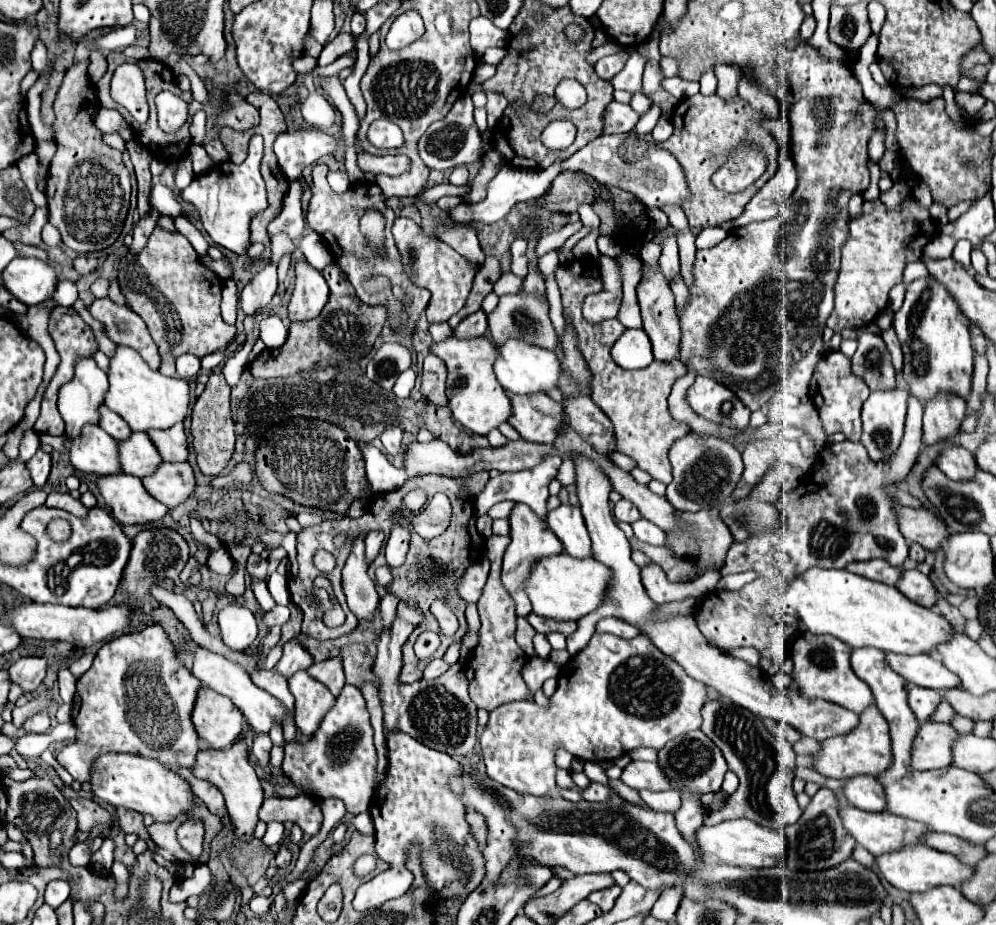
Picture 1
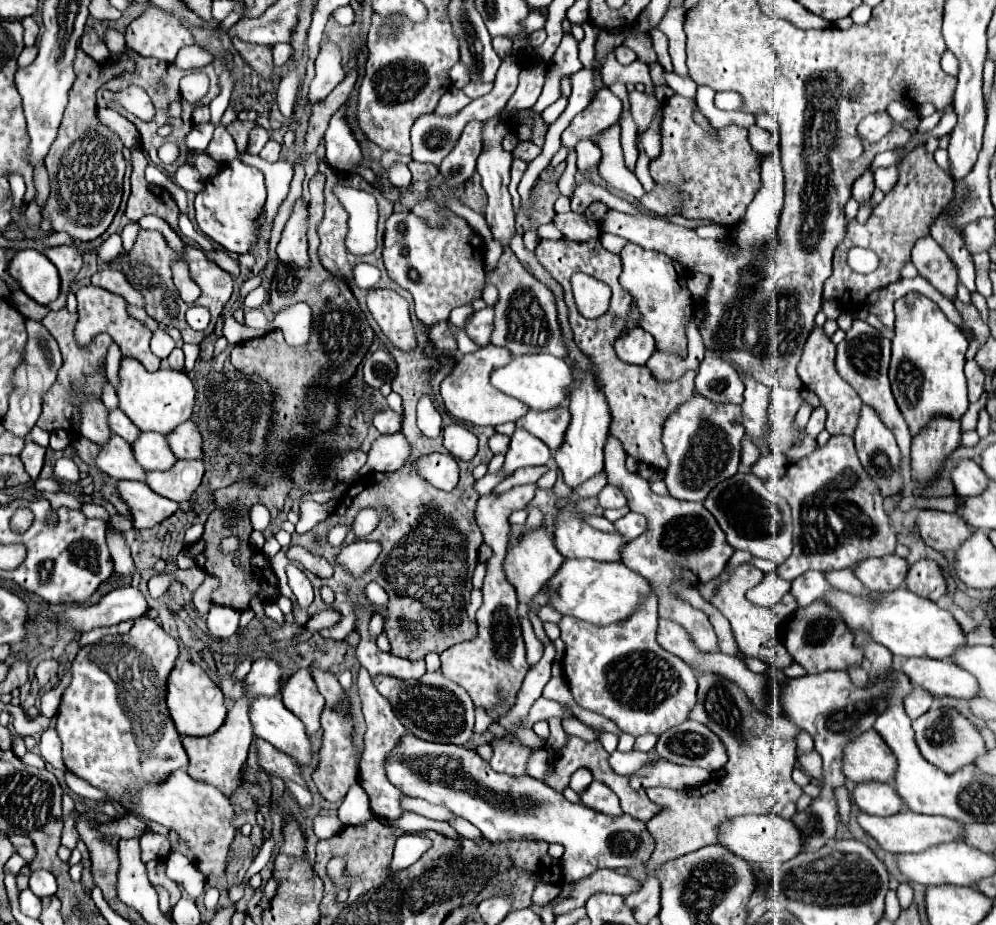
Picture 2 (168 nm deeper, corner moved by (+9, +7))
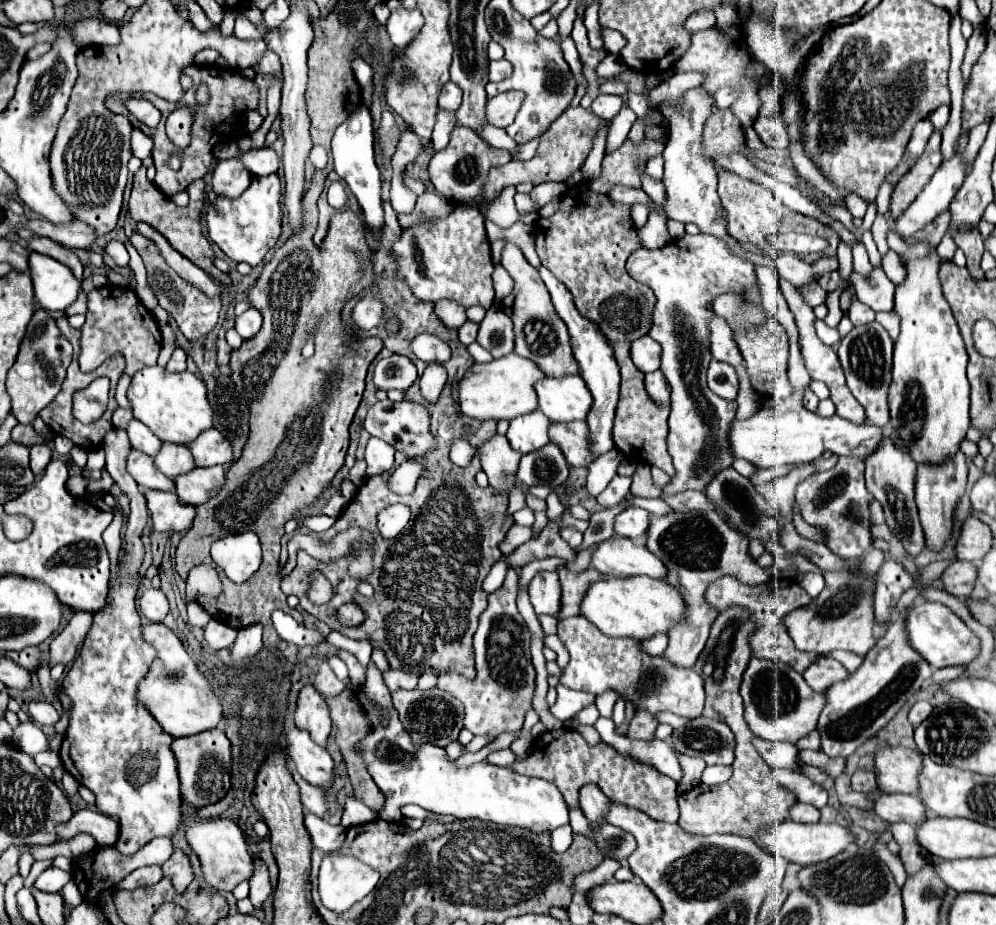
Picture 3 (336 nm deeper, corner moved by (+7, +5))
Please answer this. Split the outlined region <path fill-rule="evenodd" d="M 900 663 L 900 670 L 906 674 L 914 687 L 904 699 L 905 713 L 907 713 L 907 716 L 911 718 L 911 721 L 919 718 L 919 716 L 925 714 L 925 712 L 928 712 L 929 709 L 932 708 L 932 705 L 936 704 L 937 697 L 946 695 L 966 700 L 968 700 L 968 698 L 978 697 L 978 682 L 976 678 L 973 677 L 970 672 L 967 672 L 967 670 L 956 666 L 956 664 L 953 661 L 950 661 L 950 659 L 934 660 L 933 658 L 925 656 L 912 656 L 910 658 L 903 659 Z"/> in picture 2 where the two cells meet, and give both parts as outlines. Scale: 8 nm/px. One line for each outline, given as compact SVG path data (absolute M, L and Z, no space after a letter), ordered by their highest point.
M912 656L901 662L901 671L913 685L928 690L933 697L951 696L968 700L978 697L978 682L967 670L950 659Z
M915 686L904 699L904 708L911 721L928 712L932 705L936 704L937 699L928 690Z

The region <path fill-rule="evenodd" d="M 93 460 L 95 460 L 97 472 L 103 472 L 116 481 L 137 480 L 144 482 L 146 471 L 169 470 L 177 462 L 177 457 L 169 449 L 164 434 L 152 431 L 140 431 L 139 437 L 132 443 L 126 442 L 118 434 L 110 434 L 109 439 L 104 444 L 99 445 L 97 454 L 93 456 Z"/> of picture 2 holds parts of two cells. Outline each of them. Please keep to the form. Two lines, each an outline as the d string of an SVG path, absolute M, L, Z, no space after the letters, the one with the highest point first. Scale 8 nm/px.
M140 431L135 442L130 443L135 461L146 471L164 471L172 468L177 457L169 449L164 434Z
M110 434L109 439L99 445L93 460L95 460L97 472L103 472L116 481L137 480L144 482L146 479L146 470L143 470L135 461L130 443L118 434Z

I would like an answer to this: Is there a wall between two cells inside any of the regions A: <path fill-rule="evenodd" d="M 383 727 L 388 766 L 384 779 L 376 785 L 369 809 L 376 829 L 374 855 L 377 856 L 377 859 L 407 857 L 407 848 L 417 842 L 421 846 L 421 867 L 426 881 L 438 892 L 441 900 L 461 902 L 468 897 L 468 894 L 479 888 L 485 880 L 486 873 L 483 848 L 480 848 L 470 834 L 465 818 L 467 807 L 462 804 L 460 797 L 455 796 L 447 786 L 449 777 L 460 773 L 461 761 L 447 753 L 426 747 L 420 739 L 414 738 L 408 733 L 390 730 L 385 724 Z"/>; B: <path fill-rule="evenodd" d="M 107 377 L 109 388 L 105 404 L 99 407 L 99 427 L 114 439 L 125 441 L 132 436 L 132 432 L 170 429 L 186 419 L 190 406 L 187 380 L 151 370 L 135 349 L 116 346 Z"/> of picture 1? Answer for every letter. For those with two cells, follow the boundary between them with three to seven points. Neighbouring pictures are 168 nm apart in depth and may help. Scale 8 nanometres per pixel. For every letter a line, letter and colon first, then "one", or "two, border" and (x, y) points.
A: one
B: two, border (104, 404), (114, 410), (132, 431)

